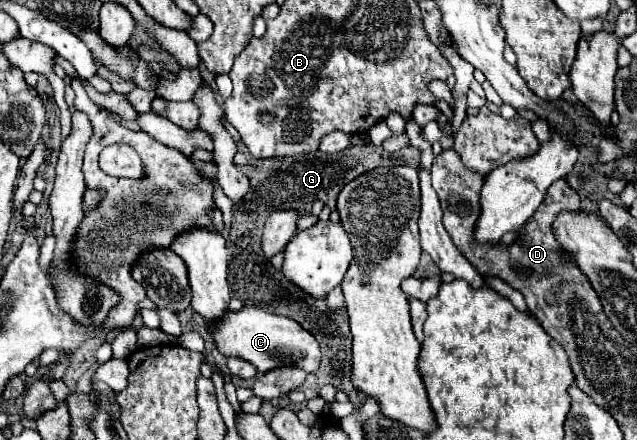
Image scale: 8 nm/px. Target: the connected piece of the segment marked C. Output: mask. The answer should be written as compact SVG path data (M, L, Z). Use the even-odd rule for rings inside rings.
M242 306L238 312L224 312L224 316L208 326L208 334L212 336L220 354L226 358L238 356L250 362L260 374L288 364L292 366L292 362L304 372L316 372L320 366L320 346L308 330L304 330L292 318L270 314L258 306ZM284 354L288 354L288 358L284 358Z

